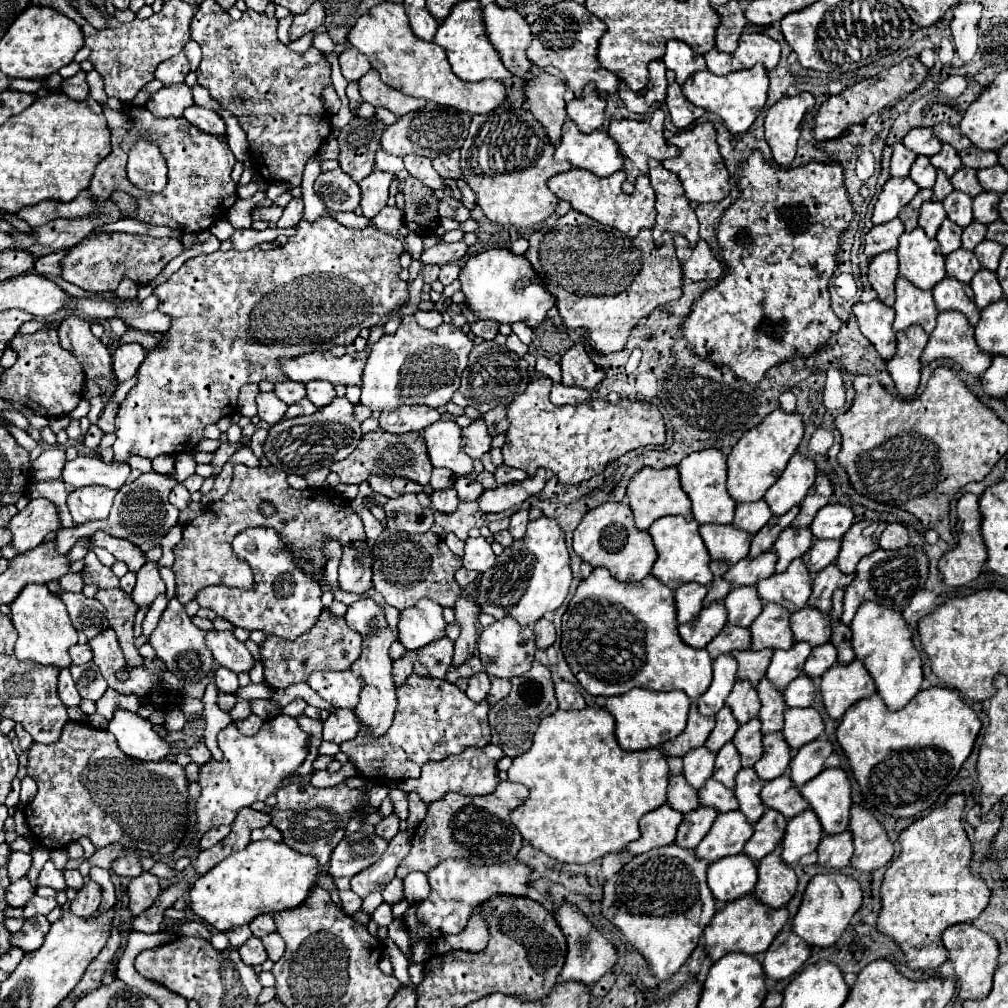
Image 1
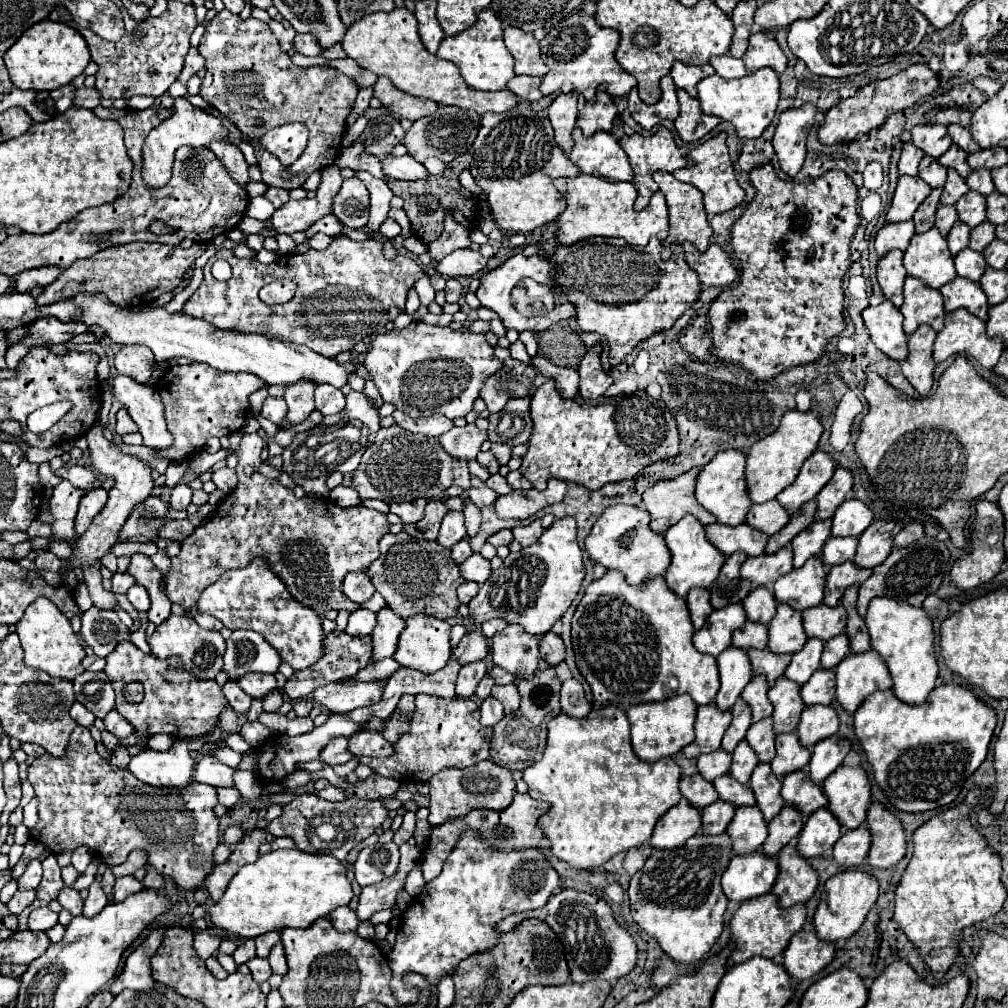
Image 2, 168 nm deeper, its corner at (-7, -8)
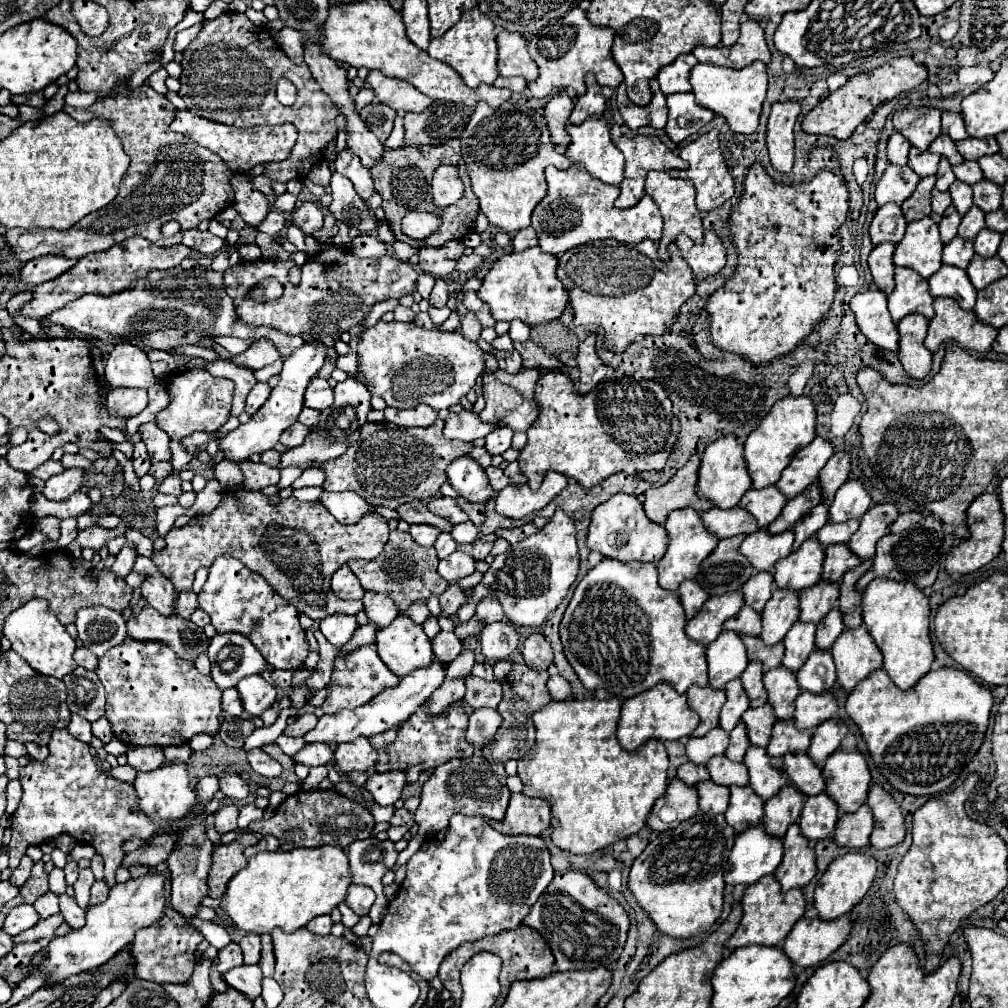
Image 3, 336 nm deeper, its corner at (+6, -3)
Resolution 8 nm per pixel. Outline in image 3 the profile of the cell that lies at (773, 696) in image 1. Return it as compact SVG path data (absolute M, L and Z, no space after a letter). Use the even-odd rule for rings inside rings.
M776 667L764 673L764 687L776 719L790 719L794 715L794 699L800 693L794 673L786 667Z

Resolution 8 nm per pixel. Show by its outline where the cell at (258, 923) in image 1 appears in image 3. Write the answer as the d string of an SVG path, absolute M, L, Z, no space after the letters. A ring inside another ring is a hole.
M244 935L240 941L242 953L244 953L244 963L258 963L260 959L260 937L258 935Z

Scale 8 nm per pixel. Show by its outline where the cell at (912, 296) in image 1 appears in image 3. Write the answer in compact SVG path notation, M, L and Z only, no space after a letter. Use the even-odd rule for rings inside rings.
M896 267L896 287L888 297L888 311L894 323L910 313L920 313L928 319L934 315L934 299L928 293L928 281L908 267Z

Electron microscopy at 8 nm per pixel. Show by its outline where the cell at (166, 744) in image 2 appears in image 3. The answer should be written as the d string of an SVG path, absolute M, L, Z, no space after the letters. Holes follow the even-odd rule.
M128 747L128 763L134 769L154 769L158 763L164 761L160 747Z

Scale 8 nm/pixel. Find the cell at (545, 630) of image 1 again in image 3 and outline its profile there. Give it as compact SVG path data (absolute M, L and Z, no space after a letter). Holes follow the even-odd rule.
M532 633L530 637L526 637L522 645L522 655L526 665L538 671L548 669L548 665L552 663L552 647L542 633Z

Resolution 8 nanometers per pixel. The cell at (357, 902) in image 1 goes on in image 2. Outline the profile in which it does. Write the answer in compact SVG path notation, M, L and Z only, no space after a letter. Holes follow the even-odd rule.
M349 906L337 908L337 912L333 912L329 916L329 920L331 920L333 928L339 930L339 932L351 932L351 930L355 930L359 926L359 920L357 920L355 910L351 910Z

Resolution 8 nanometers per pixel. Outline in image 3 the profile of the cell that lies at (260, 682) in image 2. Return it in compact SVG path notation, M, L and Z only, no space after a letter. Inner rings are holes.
M250 675L244 677L238 685L236 685L242 705L250 715L260 715L266 707L274 705L276 701L276 689L266 683L260 675Z

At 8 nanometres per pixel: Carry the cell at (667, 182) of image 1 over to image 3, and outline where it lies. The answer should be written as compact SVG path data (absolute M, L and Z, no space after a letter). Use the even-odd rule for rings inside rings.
M648 171L646 193L654 199L654 203L658 205L658 209L662 213L662 219L664 219L664 233L662 233L662 239L658 243L658 249L666 249L676 239L676 235L680 235L680 233L686 233L696 245L702 243L704 229L702 229L700 211L696 209L696 203L694 203L696 191L694 191L694 185L690 181L674 179L666 171Z

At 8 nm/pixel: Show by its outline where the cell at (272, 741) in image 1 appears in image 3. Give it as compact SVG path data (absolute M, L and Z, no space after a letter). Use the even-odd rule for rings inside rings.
M432 661L430 667L426 669L418 669L412 675L406 675L400 679L400 683L392 689L384 689L380 695L376 695L370 703L356 707L356 709L344 709L332 715L322 715L318 719L318 725L308 731L304 735L304 739L308 743L312 741L334 741L334 743L344 743L344 741L354 741L358 737L372 737L376 733L384 733L404 721L408 721L408 717L424 703L424 699L428 699L428 695L434 693L434 689L440 687L440 683L444 681L444 665L440 661Z

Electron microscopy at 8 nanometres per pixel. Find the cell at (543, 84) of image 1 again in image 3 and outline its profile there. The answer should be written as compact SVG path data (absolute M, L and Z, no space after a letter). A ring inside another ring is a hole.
M566 91L554 93L554 97L544 107L544 117L548 121L552 143L558 147L566 147L570 143L570 137L566 133L566 123L572 109L574 109L574 101Z

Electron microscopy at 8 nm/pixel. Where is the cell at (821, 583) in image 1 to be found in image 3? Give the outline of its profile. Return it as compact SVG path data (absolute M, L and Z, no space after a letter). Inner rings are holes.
M832 545L826 547L826 557L824 557L824 571L822 571L822 581L826 583L840 583L842 575L848 569L858 567L862 561L848 549L848 545Z

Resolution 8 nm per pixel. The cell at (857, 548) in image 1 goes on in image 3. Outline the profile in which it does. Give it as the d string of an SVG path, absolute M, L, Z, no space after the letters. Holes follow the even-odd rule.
M890 503L870 507L864 513L864 517L860 519L858 531L848 541L850 551L854 551L854 555L858 555L862 561L864 559L872 559L874 551L876 551L876 541L890 533L890 523L898 515L888 517L888 513L896 513L896 507L890 505Z

